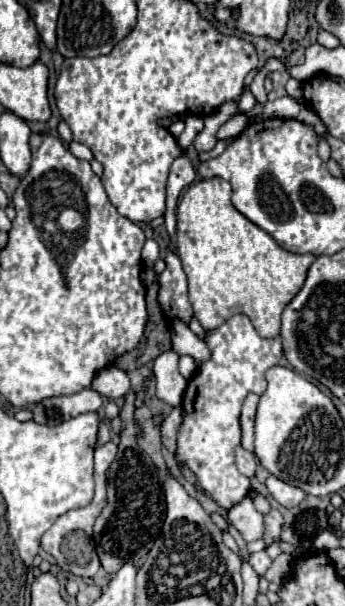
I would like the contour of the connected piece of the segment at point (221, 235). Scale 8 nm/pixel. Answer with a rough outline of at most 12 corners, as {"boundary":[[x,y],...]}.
{"boundary":[[208,178],[178,204],[194,318],[244,312],[262,338],[314,254],[292,254]]}

